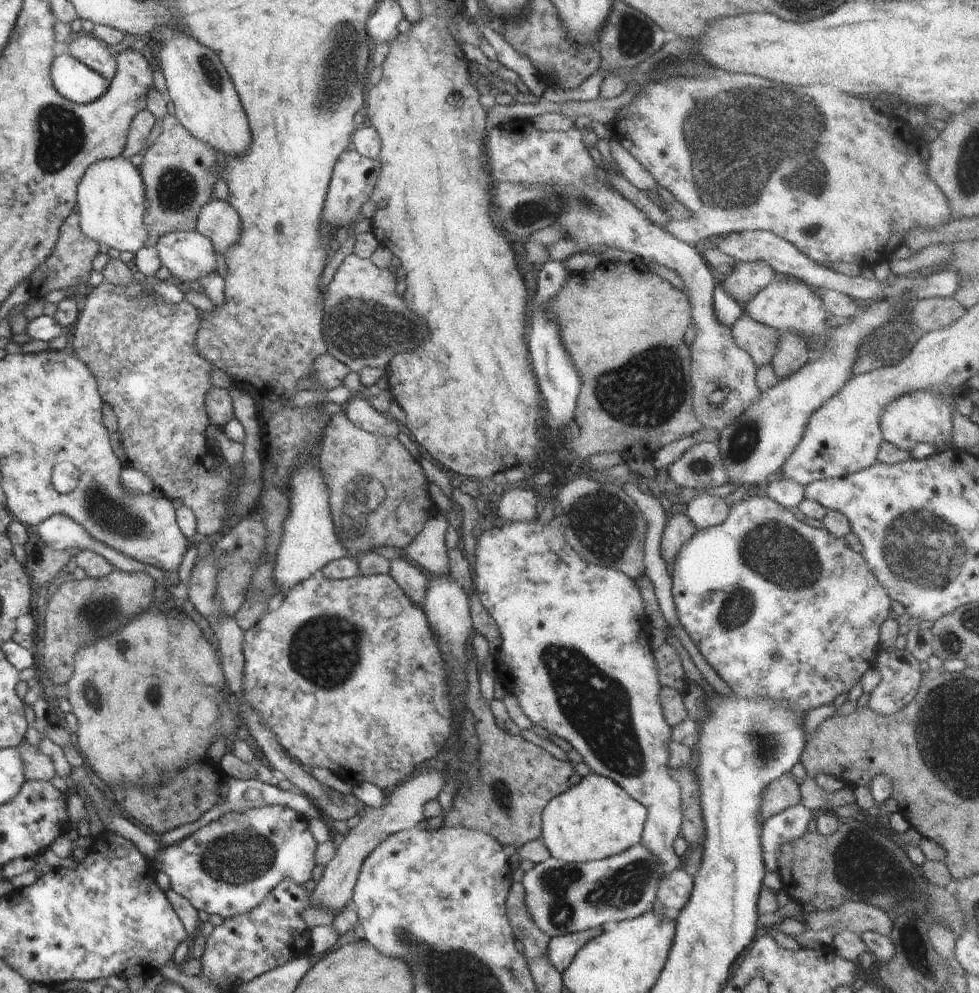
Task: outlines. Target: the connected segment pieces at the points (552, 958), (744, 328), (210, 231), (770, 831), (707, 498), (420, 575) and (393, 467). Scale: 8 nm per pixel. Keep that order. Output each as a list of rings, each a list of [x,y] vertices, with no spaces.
[[[604,929],[596,931],[582,931],[579,933],[568,933],[549,940],[547,959],[551,965],[562,974],[582,945],[592,937],[604,932]]]
[[[747,311],[731,328],[735,343],[752,357],[756,367],[771,366],[781,332],[756,322]]]
[[[214,198],[200,209],[195,230],[210,239],[218,254],[224,255],[240,242],[241,228],[238,211],[228,201]]]
[[[800,802],[763,822],[760,842],[765,873],[779,872],[778,858],[782,846],[794,844],[795,840],[802,838],[812,818],[811,810]]]
[[[705,494],[687,506],[685,515],[699,531],[722,524],[729,515],[729,507],[722,497]]]
[[[391,559],[389,561],[390,576],[417,607],[423,608],[423,602],[431,581],[430,576],[406,559]]]
[[[344,411],[332,415],[321,431],[318,460],[327,476],[335,532],[351,555],[359,557],[363,553],[374,553],[376,548],[406,548],[420,534],[428,519],[439,512],[430,496],[429,481],[421,465],[404,445],[396,437],[386,438],[354,426]]]

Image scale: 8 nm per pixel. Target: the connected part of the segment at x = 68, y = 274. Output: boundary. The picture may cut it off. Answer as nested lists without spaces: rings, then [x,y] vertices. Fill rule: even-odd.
[[[71,215],[60,227],[60,234],[54,250],[44,259],[44,262],[35,268],[30,275],[30,290],[32,298],[45,298],[48,290],[74,290],[78,286],[86,286],[90,272],[93,269],[94,257],[99,253],[100,246],[94,239],[89,239],[81,229],[80,216]]]

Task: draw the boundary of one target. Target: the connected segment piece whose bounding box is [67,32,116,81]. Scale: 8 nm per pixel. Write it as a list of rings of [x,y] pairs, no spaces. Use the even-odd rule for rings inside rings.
[[[82,32],[78,38],[70,41],[68,46],[67,53],[70,56],[88,65],[88,68],[94,69],[109,81],[114,78],[116,60],[100,40],[92,38],[92,34]]]

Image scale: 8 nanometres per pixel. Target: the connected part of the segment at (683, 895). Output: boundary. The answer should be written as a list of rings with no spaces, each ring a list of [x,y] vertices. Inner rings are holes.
[[[682,866],[657,883],[658,898],[656,900],[668,909],[680,912],[688,902],[692,889],[693,878],[684,871]]]

